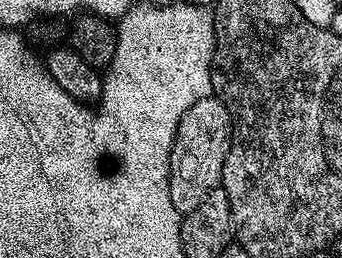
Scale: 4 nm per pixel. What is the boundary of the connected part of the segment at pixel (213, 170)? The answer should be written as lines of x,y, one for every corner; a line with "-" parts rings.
208,97
189,105
185,117
179,119
177,133
171,141
171,205
181,213
197,209
201,201
223,178
225,157
231,148
231,115
221,100

